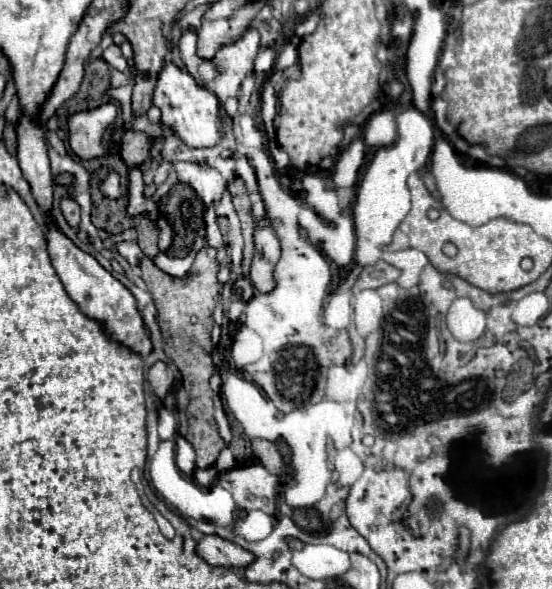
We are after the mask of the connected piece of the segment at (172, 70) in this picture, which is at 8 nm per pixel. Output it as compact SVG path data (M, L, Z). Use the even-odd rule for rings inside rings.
M170 60L164 62L154 88L154 106L162 110L162 124L174 130L188 146L214 146L220 142L220 104L218 98L206 88L196 86L196 80Z

